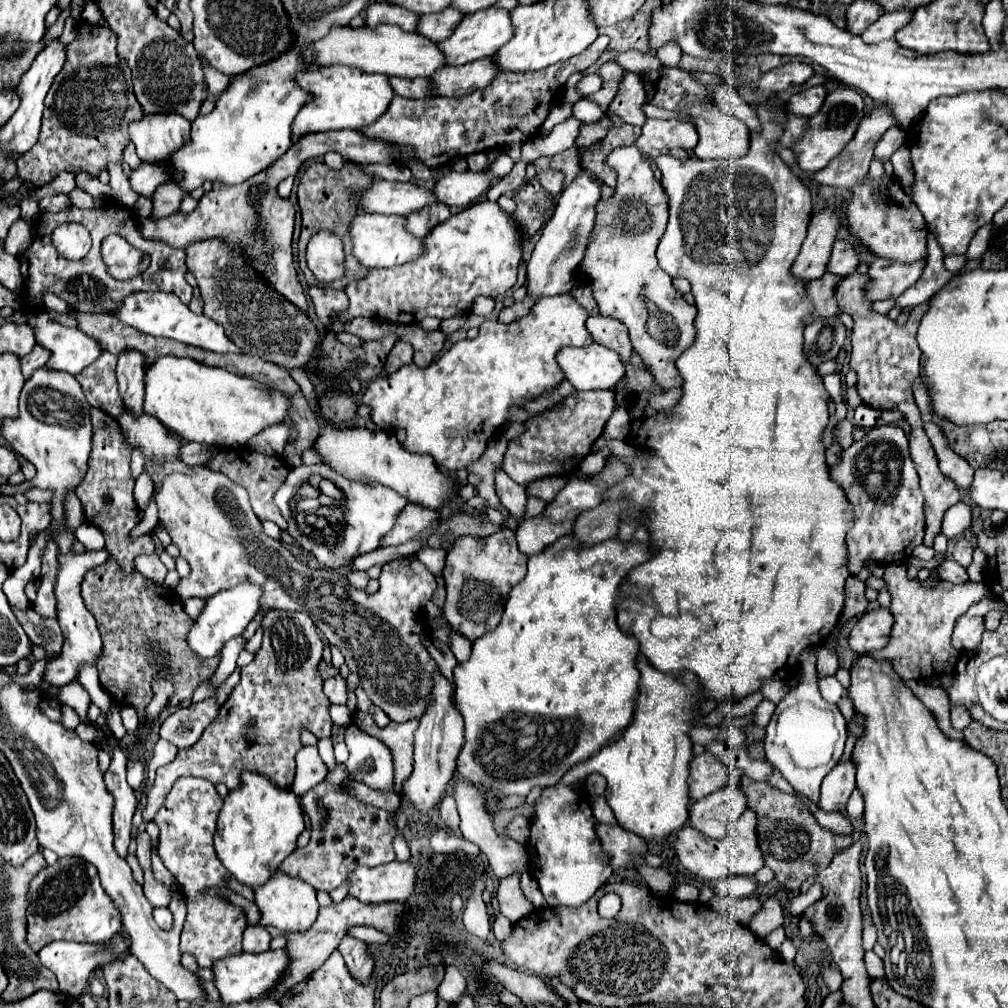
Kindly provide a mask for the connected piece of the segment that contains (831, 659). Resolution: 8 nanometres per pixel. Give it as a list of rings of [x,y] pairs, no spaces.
[[[820,647],[818,649],[818,675],[820,677],[834,675],[836,669],[838,669],[838,659],[826,647]]]

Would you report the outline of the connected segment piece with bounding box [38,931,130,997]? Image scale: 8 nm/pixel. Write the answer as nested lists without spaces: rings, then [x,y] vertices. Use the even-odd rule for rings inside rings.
[[[116,933],[112,939],[108,941],[100,941],[100,943],[74,943],[74,941],[52,941],[50,945],[46,945],[44,949],[38,951],[40,963],[50,969],[58,983],[60,983],[60,991],[72,997],[80,997],[82,993],[86,993],[88,989],[88,981],[90,981],[90,973],[104,963],[114,961],[116,957],[120,957],[122,953],[128,953],[130,947],[126,943],[124,933]]]

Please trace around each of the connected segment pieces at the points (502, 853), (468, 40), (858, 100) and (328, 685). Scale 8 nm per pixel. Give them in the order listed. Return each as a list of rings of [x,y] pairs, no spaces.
[[[458,779],[454,783],[454,791],[452,791],[452,797],[456,801],[456,807],[458,807],[458,813],[460,813],[460,831],[462,835],[476,843],[480,847],[480,851],[486,855],[488,859],[488,865],[492,869],[492,873],[498,877],[498,879],[504,879],[504,877],[510,877],[512,873],[524,873],[528,869],[528,863],[526,863],[526,845],[524,843],[518,843],[514,839],[506,839],[502,837],[496,829],[494,829],[494,823],[492,823],[492,817],[488,815],[486,807],[484,807],[484,799],[480,795],[480,791],[476,791],[476,787],[466,781],[466,779]]]
[[[492,5],[484,11],[476,11],[468,17],[464,17],[460,27],[456,27],[454,35],[450,35],[446,41],[438,43],[438,47],[446,55],[448,65],[464,65],[464,63],[470,63],[470,61],[476,61],[476,59],[482,59],[482,57],[496,55],[498,49],[514,37],[512,29],[514,29],[514,25],[512,25],[510,11]]]
[[[838,87],[836,91],[828,93],[822,109],[810,119],[808,135],[804,135],[804,139],[794,147],[800,167],[812,173],[824,169],[848,145],[848,141],[852,141],[852,137],[856,135],[856,127],[860,125],[864,115],[866,115],[866,103],[858,91],[848,87],[842,89]]]
[[[340,675],[330,677],[330,679],[324,681],[324,693],[328,695],[330,703],[344,705],[348,701],[348,697],[346,697],[346,685],[344,685],[344,681],[342,681]]]

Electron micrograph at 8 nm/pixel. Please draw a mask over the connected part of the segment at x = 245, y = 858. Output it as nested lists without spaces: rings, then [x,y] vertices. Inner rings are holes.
[[[256,771],[242,773],[238,789],[230,791],[224,799],[224,807],[218,817],[218,829],[214,833],[214,849],[222,865],[242,885],[258,889],[264,885],[272,871],[296,849],[296,839],[304,831],[300,799],[290,789],[278,789],[264,775]]]

